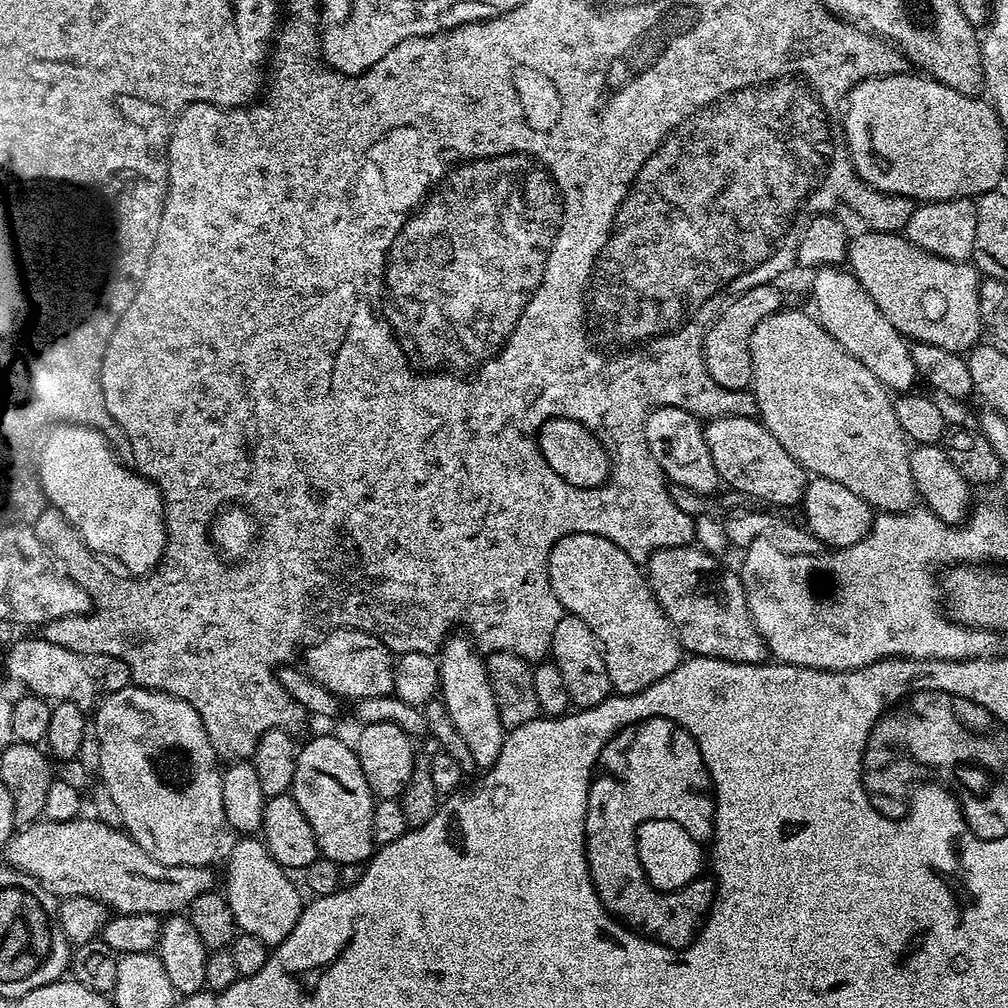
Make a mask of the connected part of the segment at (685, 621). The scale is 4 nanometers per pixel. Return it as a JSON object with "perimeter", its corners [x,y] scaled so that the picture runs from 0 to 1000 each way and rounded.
{"perimeter":[[[687,540],[655,544],[641,557],[641,574],[651,590],[657,605],[665,613],[675,638],[684,643],[687,651],[706,651],[710,655],[723,655],[729,659],[756,659],[763,654],[764,648],[740,597],[738,582],[733,570],[722,563],[717,563],[708,553]]]}

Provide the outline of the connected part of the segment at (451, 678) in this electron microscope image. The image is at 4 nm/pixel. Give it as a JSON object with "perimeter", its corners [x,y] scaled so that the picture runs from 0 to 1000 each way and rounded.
{"perimeter":[[[445,630],[438,640],[437,657],[437,687],[442,704],[446,704],[446,712],[450,712],[450,720],[454,720],[454,728],[462,735],[473,763],[483,764],[494,756],[494,748],[498,748],[498,740],[502,725],[495,715],[494,699],[491,696],[490,685],[481,659],[481,652],[470,642],[463,630]]]}

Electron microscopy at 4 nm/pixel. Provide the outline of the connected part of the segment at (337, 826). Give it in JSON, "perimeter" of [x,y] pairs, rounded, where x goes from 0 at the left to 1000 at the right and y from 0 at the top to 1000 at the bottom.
{"perimeter":[[[313,730],[294,748],[288,789],[296,796],[308,823],[312,823],[317,849],[338,857],[361,857],[371,844],[369,803],[371,791],[359,768],[357,753],[348,737],[333,730]]]}

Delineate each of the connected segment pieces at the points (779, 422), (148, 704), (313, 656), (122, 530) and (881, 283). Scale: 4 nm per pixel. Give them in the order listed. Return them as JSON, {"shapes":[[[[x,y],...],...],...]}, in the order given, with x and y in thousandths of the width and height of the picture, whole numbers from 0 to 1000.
{"shapes":[[[[782,309],[756,315],[742,330],[742,347],[746,351],[744,385],[750,394],[754,420],[776,438],[795,465],[806,468],[802,470],[835,478],[839,486],[851,490],[870,509],[900,508],[911,496],[903,470],[903,438],[891,419],[891,411],[887,411],[882,386],[830,339],[809,313]]],[[[128,681],[106,688],[94,699],[94,708],[93,726],[95,722],[95,734],[99,737],[98,773],[117,800],[117,808],[121,808],[122,824],[134,837],[141,839],[149,851],[165,859],[209,858],[218,837],[218,824],[224,821],[220,800],[220,758],[196,704],[164,687]]],[[[330,623],[322,631],[325,631],[322,635],[301,648],[301,662],[311,675],[345,696],[390,689],[391,651],[375,632],[353,623]]],[[[72,420],[62,426],[63,430],[52,433],[48,437],[48,444],[44,444],[44,474],[38,479],[47,499],[55,507],[61,508],[70,523],[71,520],[75,523],[72,524],[74,531],[79,533],[82,543],[88,549],[116,556],[124,563],[122,566],[131,573],[154,567],[155,561],[163,553],[163,543],[167,537],[167,525],[163,522],[163,496],[159,492],[158,482],[140,472],[126,459],[123,461],[111,449],[100,426]]],[[[864,228],[844,235],[839,262],[851,276],[855,288],[863,292],[867,304],[875,308],[879,319],[902,338],[935,343],[935,347],[953,351],[973,340],[974,274],[968,269],[967,262],[916,250],[896,232]]]]}

